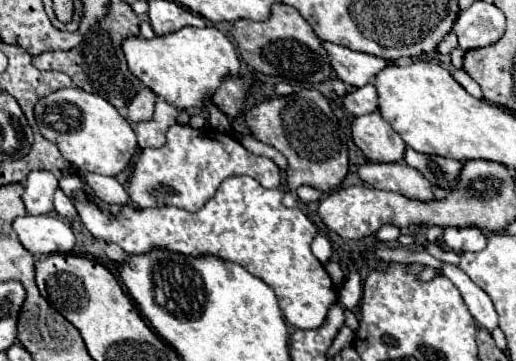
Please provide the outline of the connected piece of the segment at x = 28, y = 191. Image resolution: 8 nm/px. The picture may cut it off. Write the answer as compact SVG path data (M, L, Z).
M31 172L23 186L23 202L29 214L49 214L53 210L53 194L57 190L57 178L53 172Z

